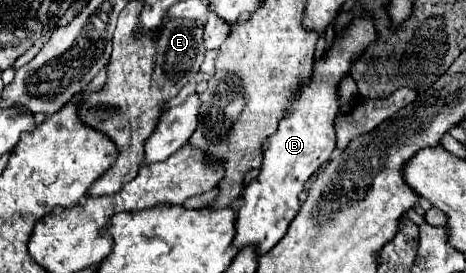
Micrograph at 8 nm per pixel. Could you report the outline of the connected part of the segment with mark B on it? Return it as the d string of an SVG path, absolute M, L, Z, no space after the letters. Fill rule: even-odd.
M369 16L355 18L353 24L347 26L343 38L333 44L333 48L321 62L315 64L311 84L301 88L299 100L279 122L277 132L265 142L261 172L245 188L243 206L239 208L237 214L237 226L235 226L237 234L233 246L245 248L249 244L255 244L259 248L259 254L265 254L283 238L291 220L301 208L299 194L303 192L305 182L319 170L323 162L329 160L331 152L335 150L333 120L339 112L339 102L337 102L339 80L349 72L351 60L359 56L361 50L365 50L367 44L375 40L375 36L377 36L375 24Z

